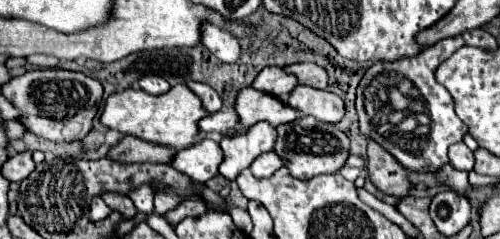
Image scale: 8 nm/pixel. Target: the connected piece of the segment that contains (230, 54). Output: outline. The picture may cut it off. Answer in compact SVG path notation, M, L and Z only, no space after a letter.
M210 24L202 26L202 44L218 60L222 60L226 64L236 62L240 58L240 42L232 34L228 34L216 26L210 26Z

